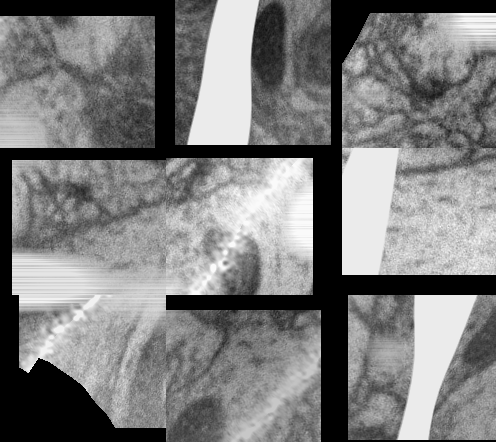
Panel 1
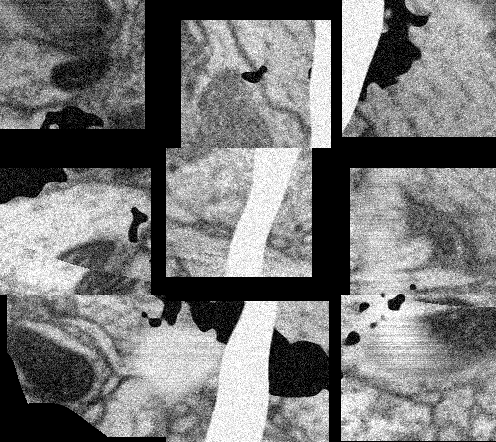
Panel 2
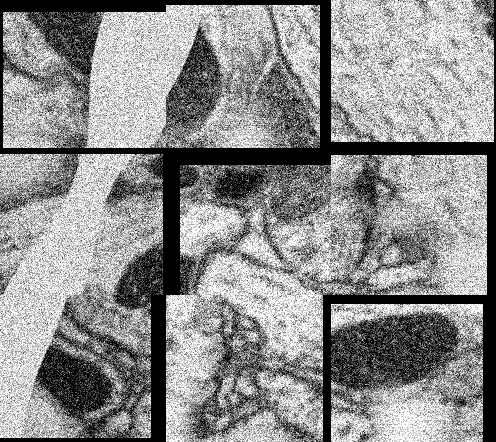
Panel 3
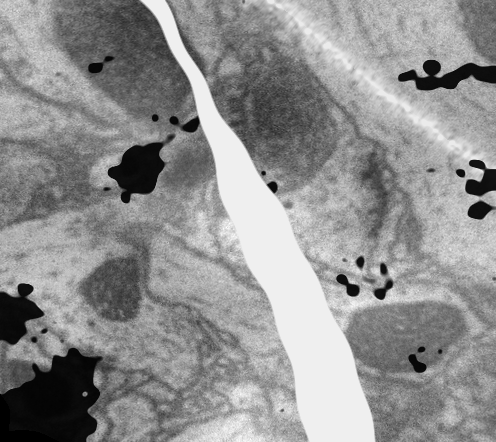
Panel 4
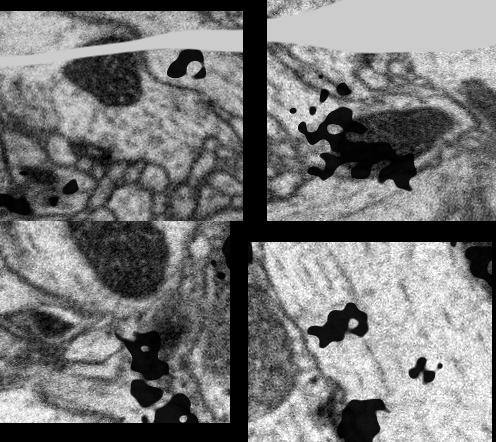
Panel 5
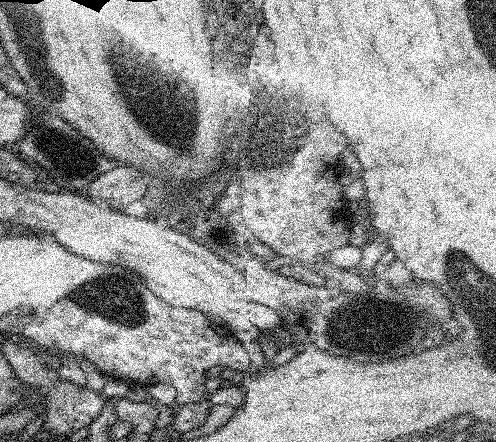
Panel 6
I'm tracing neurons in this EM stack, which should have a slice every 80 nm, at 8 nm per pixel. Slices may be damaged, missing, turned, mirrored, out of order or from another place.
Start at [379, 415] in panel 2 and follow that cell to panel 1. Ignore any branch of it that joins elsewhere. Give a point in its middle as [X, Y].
[175, 331]

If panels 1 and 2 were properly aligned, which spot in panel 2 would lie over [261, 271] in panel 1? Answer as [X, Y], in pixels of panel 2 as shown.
[83, 239]

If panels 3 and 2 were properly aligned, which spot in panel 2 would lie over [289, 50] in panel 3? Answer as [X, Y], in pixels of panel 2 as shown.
[246, 52]

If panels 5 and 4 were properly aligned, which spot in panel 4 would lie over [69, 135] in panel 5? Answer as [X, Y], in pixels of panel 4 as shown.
[68, 342]

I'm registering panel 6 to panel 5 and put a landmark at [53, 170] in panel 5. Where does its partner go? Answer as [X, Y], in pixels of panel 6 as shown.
[62, 379]

